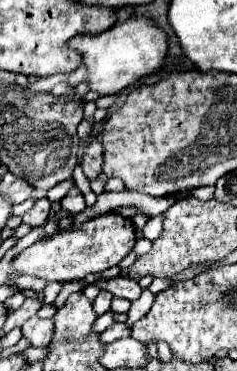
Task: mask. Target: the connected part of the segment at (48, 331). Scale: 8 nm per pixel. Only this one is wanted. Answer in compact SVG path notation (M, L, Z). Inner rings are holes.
M34 315L22 325L22 335L24 339L30 341L32 347L46 347L50 343L52 333L54 333L52 319L40 319Z

